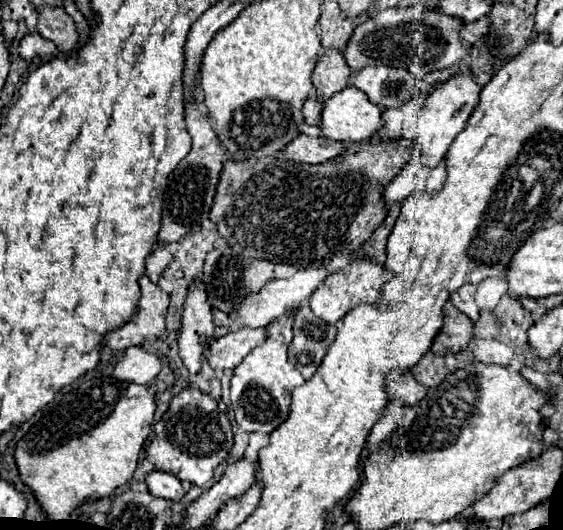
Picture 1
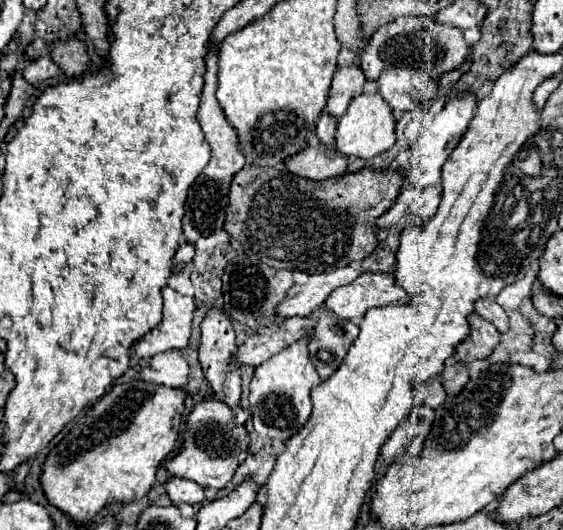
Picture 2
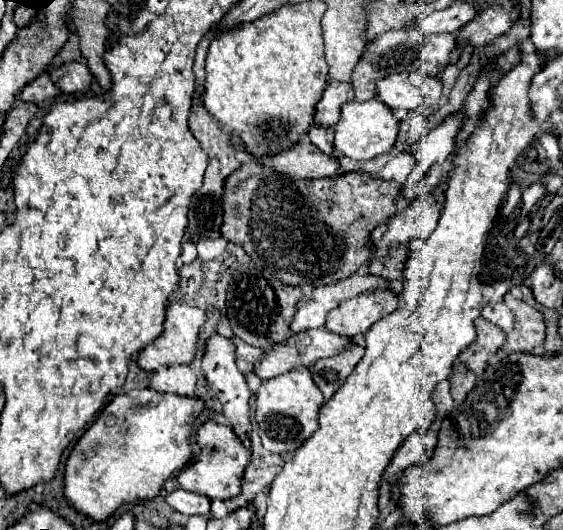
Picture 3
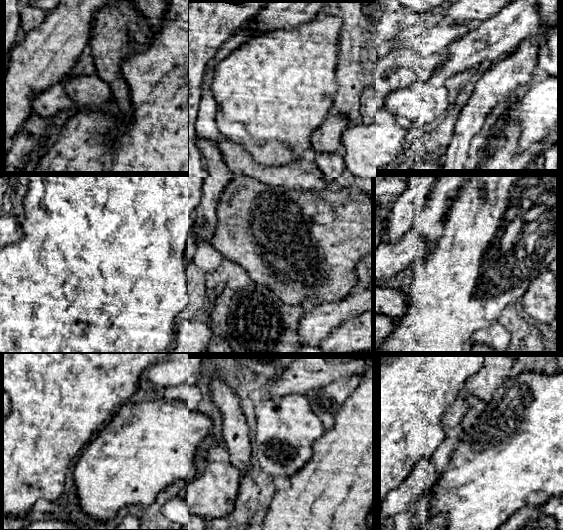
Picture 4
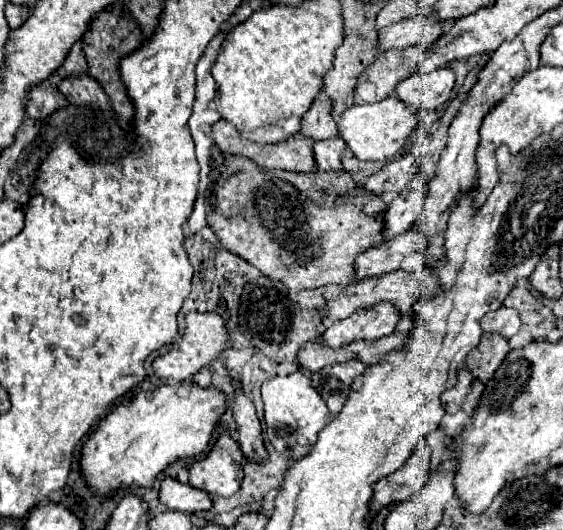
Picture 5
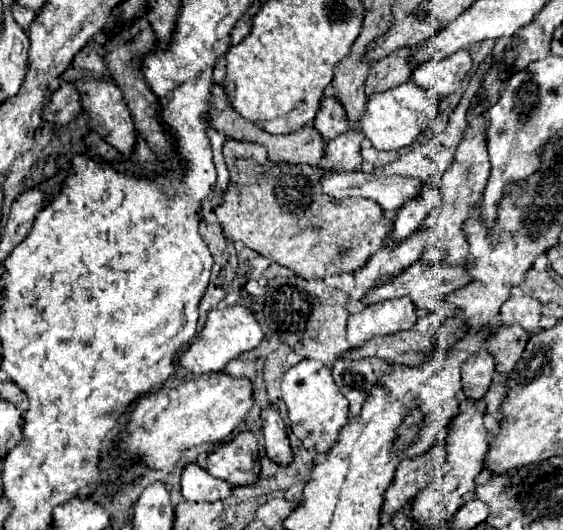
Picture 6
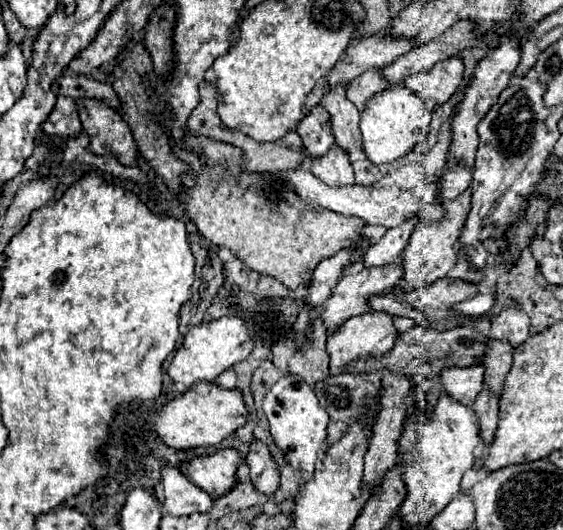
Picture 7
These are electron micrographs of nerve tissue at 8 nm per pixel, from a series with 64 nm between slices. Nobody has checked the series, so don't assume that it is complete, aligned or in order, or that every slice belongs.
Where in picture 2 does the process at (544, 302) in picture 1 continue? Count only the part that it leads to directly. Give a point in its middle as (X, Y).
(551, 305)

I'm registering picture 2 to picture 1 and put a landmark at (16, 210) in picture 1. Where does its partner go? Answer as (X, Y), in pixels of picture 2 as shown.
(32, 217)

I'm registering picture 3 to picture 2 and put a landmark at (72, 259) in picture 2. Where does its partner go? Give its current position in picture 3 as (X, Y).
(67, 276)

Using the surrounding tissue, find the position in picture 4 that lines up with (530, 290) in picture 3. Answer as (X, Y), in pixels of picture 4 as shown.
(523, 308)

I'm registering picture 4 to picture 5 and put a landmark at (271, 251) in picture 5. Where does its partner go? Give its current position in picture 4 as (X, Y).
(268, 265)

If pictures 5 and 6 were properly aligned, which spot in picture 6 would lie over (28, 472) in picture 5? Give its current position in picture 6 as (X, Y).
(48, 468)

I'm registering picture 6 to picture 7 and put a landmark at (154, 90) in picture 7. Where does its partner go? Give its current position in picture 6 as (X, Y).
(165, 81)

